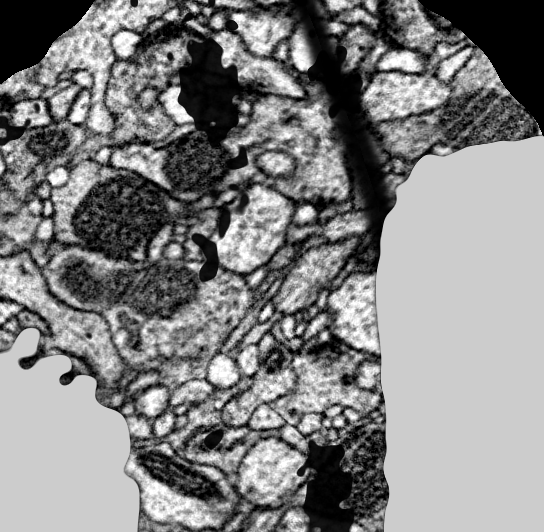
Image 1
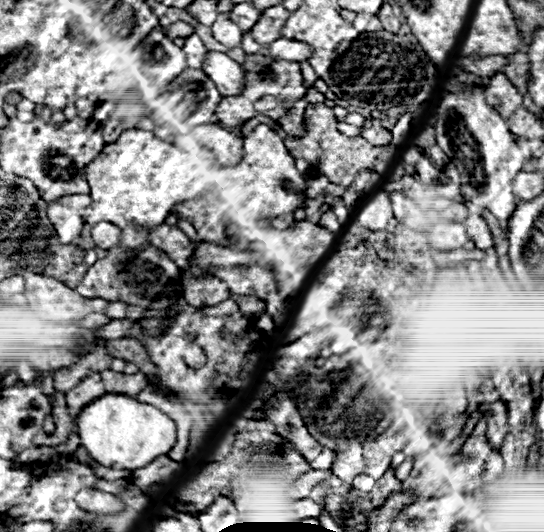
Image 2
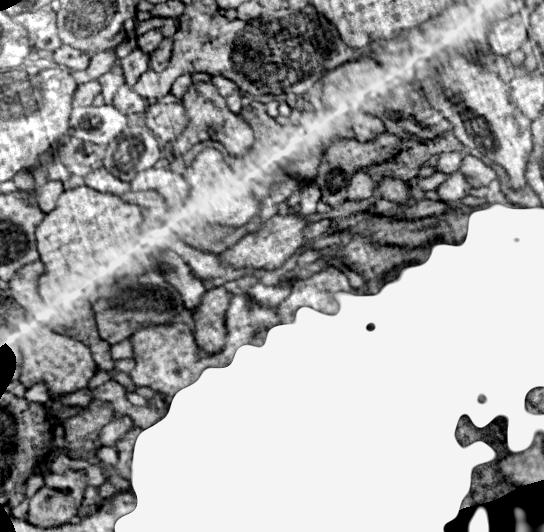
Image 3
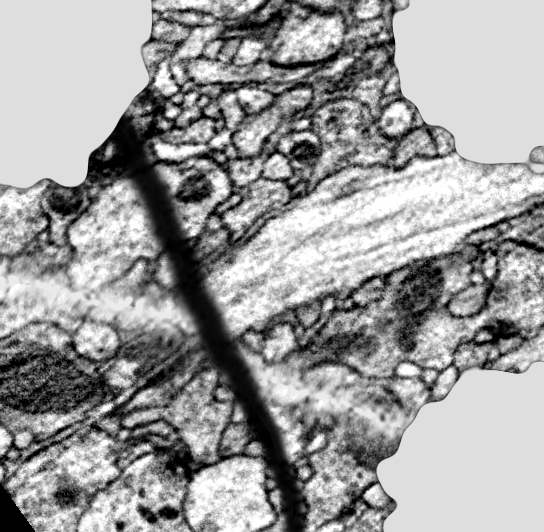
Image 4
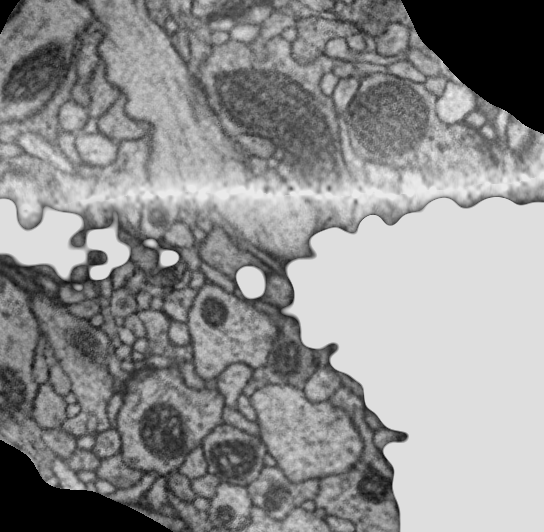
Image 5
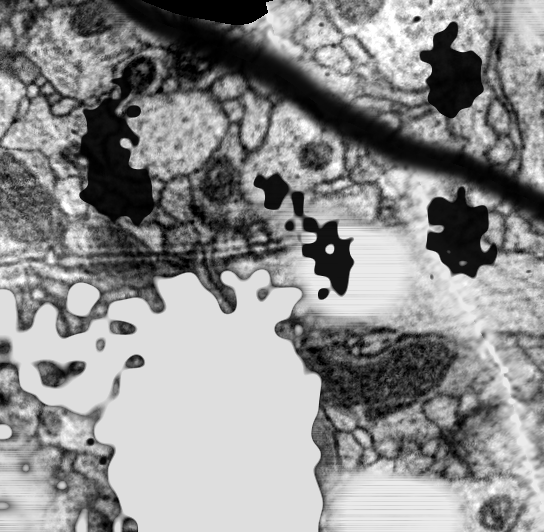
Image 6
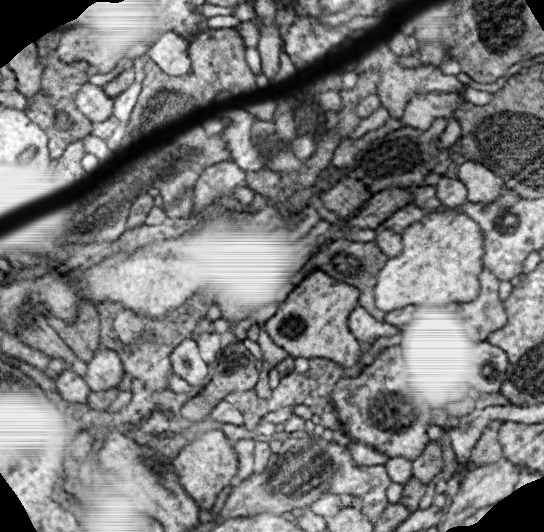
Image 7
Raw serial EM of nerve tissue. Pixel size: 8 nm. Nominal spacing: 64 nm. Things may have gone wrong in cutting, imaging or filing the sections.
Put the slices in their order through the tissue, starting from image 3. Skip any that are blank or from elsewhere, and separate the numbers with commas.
3, 1, 2, 7, 5, 6, 4

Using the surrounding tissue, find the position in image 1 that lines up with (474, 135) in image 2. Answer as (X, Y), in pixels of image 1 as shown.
(198, 500)

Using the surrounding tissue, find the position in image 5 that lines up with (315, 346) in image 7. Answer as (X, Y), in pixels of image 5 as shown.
(204, 339)

